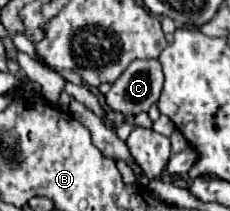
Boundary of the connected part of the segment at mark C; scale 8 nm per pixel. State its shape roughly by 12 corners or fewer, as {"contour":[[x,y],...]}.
{"contour":[[136,59],[112,83],[106,105],[126,121],[162,93],[158,59]]}

